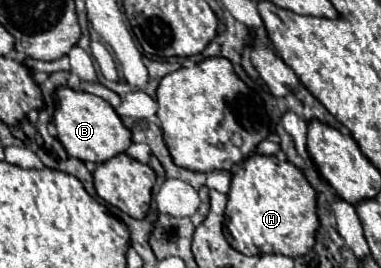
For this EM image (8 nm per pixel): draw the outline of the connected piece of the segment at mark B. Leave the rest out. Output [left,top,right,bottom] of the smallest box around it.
[52,86,130,162]

